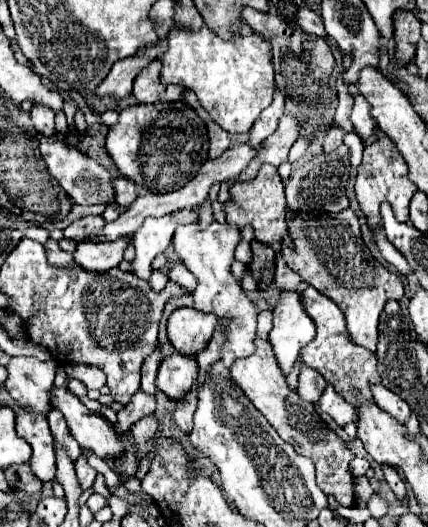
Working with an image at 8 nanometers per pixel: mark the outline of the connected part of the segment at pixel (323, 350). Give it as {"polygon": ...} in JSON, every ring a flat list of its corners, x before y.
{"polygon":[[306,286,300,292,300,298,302,298,302,306,304,306,306,314,314,320,316,330,318,330,316,338,302,348,302,352,300,352,302,362,312,366,314,370,318,370,324,376,324,380,328,384,332,384,334,390,338,394,342,394,344,399,351,403,353,407,356,407,358,404,356,392,360,392,362,398,371,400,372,392,370,392,370,386,380,382,380,374,376,372,376,354,366,350,366,348,362,348,362,346,358,346,350,338,350,334,346,330,346,318,344,318,342,310,338,308,336,302,332,302,330,298,320,294,312,286]]}

